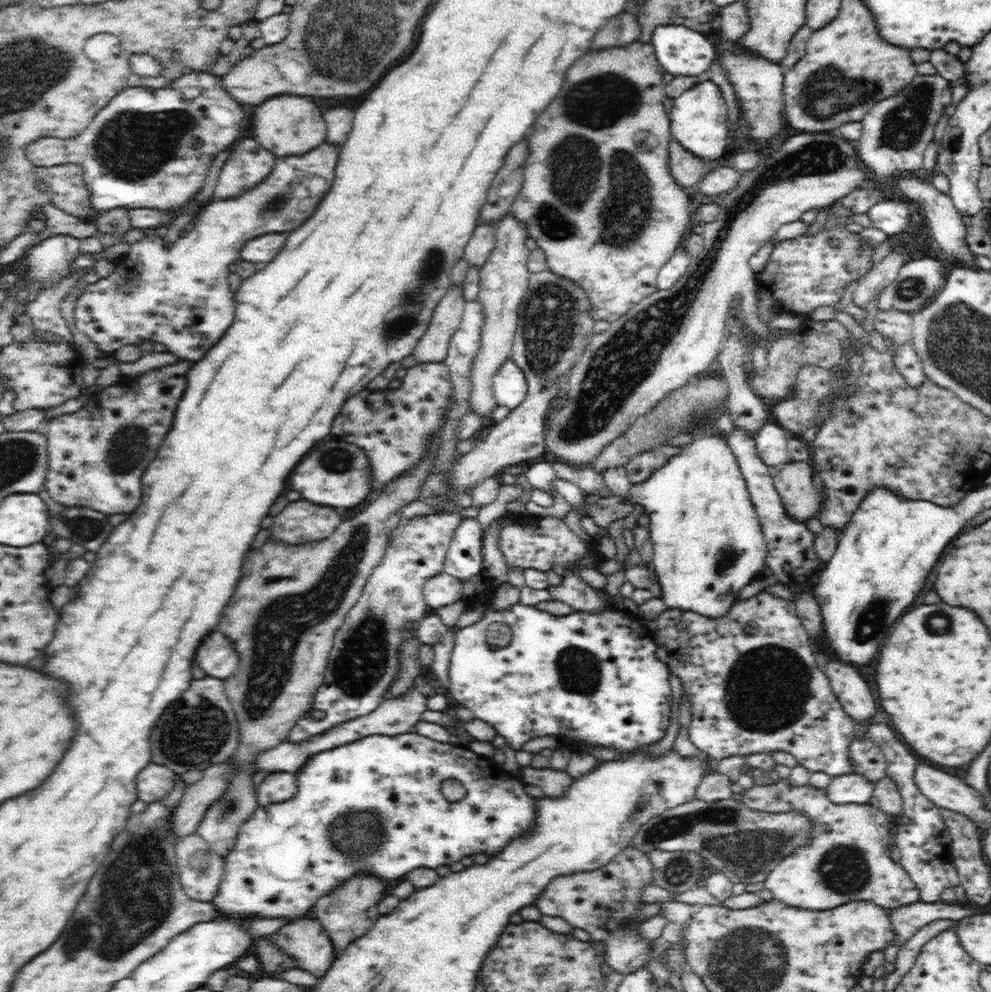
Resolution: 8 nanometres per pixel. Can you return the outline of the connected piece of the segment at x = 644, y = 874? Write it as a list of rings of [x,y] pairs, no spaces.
[[[633,846],[622,849],[610,862],[596,870],[576,874],[555,876],[538,896],[536,907],[546,916],[558,916],[569,922],[573,928],[581,928],[590,933],[591,942],[605,942],[607,949],[602,962],[607,962],[614,972],[632,974],[642,968],[643,962],[653,953],[652,940],[644,940],[638,935],[637,925],[644,922],[629,921],[642,904],[640,891],[653,882],[653,864],[648,852]]]

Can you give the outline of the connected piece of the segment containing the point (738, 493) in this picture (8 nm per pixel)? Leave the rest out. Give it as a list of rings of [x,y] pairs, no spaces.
[[[716,416],[698,420],[690,430],[695,439],[630,490],[630,500],[643,506],[651,520],[651,562],[664,604],[674,612],[691,610],[708,618],[726,616],[738,592],[761,572],[768,554],[738,461],[722,435],[710,431]]]

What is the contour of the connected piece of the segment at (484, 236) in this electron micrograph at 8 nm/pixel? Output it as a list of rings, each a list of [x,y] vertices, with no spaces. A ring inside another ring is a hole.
[[[494,223],[478,224],[464,250],[463,258],[470,266],[480,270],[495,248],[497,226]]]

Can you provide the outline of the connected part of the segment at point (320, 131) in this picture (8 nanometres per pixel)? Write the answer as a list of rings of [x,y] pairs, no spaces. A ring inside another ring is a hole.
[[[279,94],[256,106],[252,112],[252,128],[254,138],[266,150],[272,150],[272,154],[280,157],[306,154],[325,142],[327,130],[320,108],[310,98],[292,94]]]

